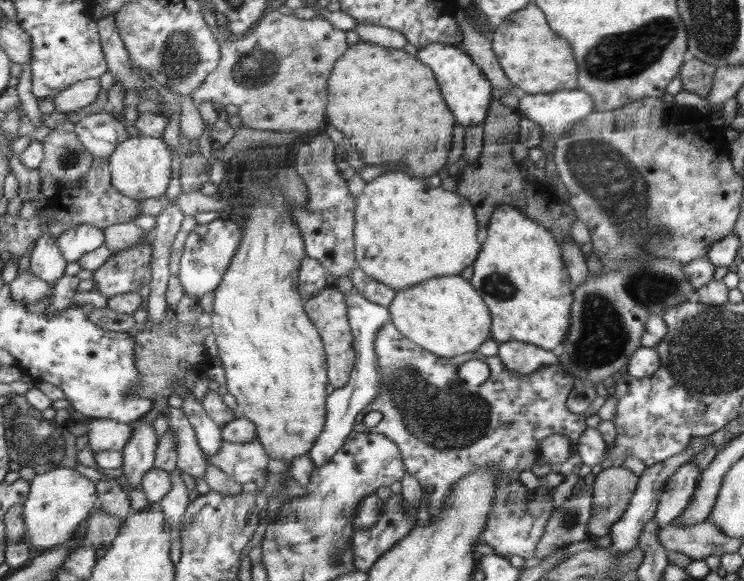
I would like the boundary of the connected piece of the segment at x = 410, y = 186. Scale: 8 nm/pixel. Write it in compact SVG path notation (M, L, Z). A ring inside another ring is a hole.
M388 172L388 174L382 174L382 176L378 176L378 178L370 180L370 182L364 186L362 193L355 200L356 221L353 239L356 263L368 276L372 276L375 280L394 288L397 292L436 277L458 275L460 270L464 270L466 266L472 265L478 259L482 242L480 242L478 238L479 227L478 217L475 215L475 207L471 201L466 200L466 198L460 198L460 196L454 194L454 192L446 192L446 190L442 190L442 188L428 188L422 180L410 178L410 176L406 176L404 172Z

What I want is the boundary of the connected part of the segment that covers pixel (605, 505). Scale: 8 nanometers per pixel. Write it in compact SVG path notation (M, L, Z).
M622 463L602 469L593 482L591 517L588 534L596 538L607 536L612 525L625 513L634 496L639 476Z

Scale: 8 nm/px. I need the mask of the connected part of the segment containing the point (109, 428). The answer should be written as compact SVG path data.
M95 417L85 421L90 430L89 442L94 453L106 450L123 451L134 438L135 428L131 423Z

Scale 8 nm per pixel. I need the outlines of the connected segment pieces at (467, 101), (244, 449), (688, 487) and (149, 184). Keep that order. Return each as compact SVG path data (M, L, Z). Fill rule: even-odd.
M439 43L419 49L420 60L424 60L424 64L434 70L436 80L440 80L440 88L444 88L444 100L448 100L448 108L456 112L456 120L460 120L460 126L476 126L485 122L491 108L492 88L486 74L479 65L470 60L470 55L453 45Z
M258 439L251 442L230 442L223 440L208 464L216 465L228 473L236 482L244 485L259 482L268 472L270 458Z
M690 461L670 476L653 516L656 524L668 525L683 513L693 498L700 475L700 468Z
M149 135L130 137L130 140L118 146L110 162L113 183L120 192L139 201L167 194L170 176L172 176L172 152L168 150L168 144L163 138L154 138Z

